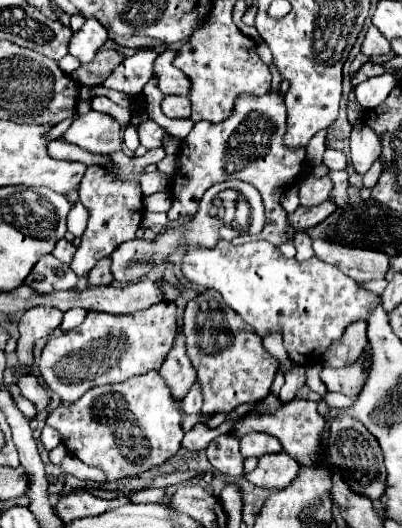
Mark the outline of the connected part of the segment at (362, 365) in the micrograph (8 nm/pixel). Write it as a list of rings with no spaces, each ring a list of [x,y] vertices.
[[[361,357],[357,363],[353,363],[353,367],[343,367],[343,369],[327,369],[325,367],[321,371],[321,379],[329,391],[343,393],[351,399],[357,399],[367,377],[369,377],[369,367],[367,367],[365,357]]]

